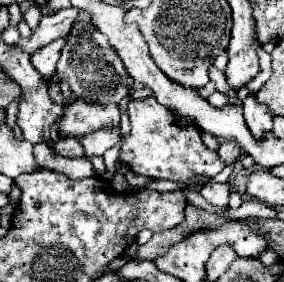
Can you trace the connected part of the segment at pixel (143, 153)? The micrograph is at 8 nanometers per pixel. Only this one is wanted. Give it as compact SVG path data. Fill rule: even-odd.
M153 95L147 99L131 101L127 113L132 121L131 131L121 139L119 159L135 174L189 183L191 175L199 173L215 177L225 167L223 159L219 159L215 151L209 151L205 147L201 139L201 129L197 125L179 125L177 115L171 109L159 105Z

